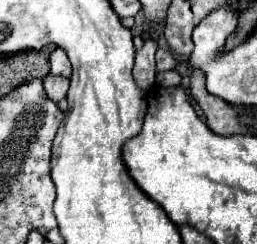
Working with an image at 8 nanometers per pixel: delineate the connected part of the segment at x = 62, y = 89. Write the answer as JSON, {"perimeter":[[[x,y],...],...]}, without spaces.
{"perimeter":[[[52,74],[44,78],[44,90],[46,90],[48,98],[54,100],[54,102],[66,98],[66,94],[68,94],[68,86],[70,86],[70,80],[68,80],[68,78],[52,76]]]}

